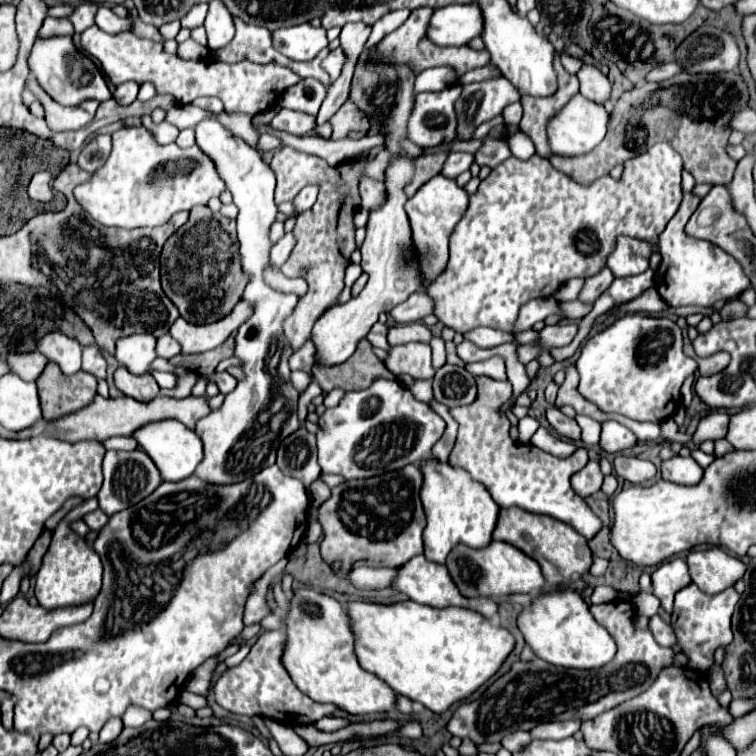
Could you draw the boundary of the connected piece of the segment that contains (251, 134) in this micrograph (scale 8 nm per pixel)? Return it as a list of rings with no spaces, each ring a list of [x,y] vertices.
[[[224,111],[224,113],[220,113],[220,115],[214,115],[214,119],[226,123],[228,129],[232,129],[232,131],[234,131],[238,137],[242,137],[244,141],[248,141],[262,157],[266,155],[266,151],[260,151],[260,149],[258,149],[260,133],[254,131],[254,127],[252,127],[252,123],[250,123],[250,117],[246,117],[246,115],[228,115],[228,113]]]

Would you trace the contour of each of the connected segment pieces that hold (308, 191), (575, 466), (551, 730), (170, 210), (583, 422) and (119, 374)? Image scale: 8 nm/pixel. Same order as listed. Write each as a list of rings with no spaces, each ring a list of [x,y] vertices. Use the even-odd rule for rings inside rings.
[[[306,185],[298,195],[296,195],[296,199],[294,199],[294,205],[296,205],[296,209],[298,209],[298,213],[302,213],[302,211],[306,211],[306,209],[310,209],[314,203],[316,203],[316,195],[318,195],[318,185]]]
[[[478,377],[478,399],[470,405],[450,409],[460,425],[452,451],[452,465],[466,469],[474,481],[482,483],[502,509],[520,507],[528,513],[548,515],[568,523],[586,539],[592,539],[602,529],[602,521],[570,487],[570,477],[588,463],[588,451],[578,447],[570,457],[554,457],[534,445],[512,441],[508,435],[510,421],[506,415],[498,413],[510,397],[512,385],[508,381]]]
[[[574,719],[574,721],[554,721],[554,723],[540,723],[532,729],[532,737],[534,739],[566,739],[572,737],[576,731],[580,731],[582,721]]]
[[[144,125],[140,127],[122,127],[112,135],[112,153],[102,169],[98,169],[90,183],[82,183],[74,189],[80,205],[102,225],[122,227],[122,229],[138,229],[138,227],[158,227],[164,225],[174,213],[190,211],[196,205],[208,205],[212,197],[220,197],[226,189],[224,179],[216,173],[214,161],[198,147],[180,149],[176,143],[158,145]]]
[[[576,415],[576,421],[582,429],[582,443],[584,445],[596,445],[600,441],[600,423],[586,415]]]
[[[120,367],[116,369],[114,373],[114,381],[116,381],[116,387],[136,399],[136,401],[150,401],[150,399],[156,399],[158,393],[160,393],[160,387],[158,383],[150,377],[150,375],[132,375],[130,371],[126,371],[126,367]]]

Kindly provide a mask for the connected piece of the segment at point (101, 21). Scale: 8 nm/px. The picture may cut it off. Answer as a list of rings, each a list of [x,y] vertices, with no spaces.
[[[100,5],[96,13],[96,25],[106,33],[120,33],[130,27],[130,19],[120,19],[106,5]]]

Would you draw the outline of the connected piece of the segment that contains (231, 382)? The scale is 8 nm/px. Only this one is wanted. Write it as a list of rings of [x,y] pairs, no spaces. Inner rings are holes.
[[[214,373],[212,377],[206,377],[208,381],[216,381],[218,383],[218,387],[220,387],[220,391],[226,395],[226,393],[230,393],[230,391],[234,391],[234,387],[236,387],[236,379],[230,375],[230,373]]]

